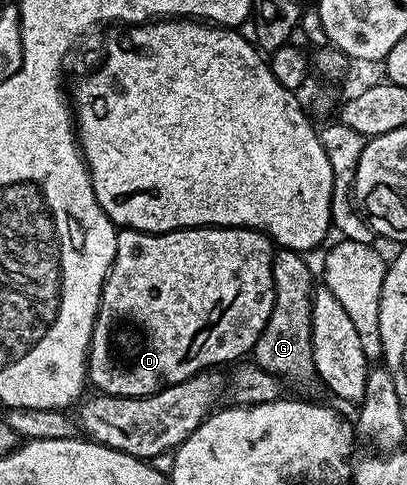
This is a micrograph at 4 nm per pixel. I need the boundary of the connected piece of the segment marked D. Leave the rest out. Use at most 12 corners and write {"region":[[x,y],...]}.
{"region":[[120,229],[87,353],[144,398],[250,355],[262,230]]}

